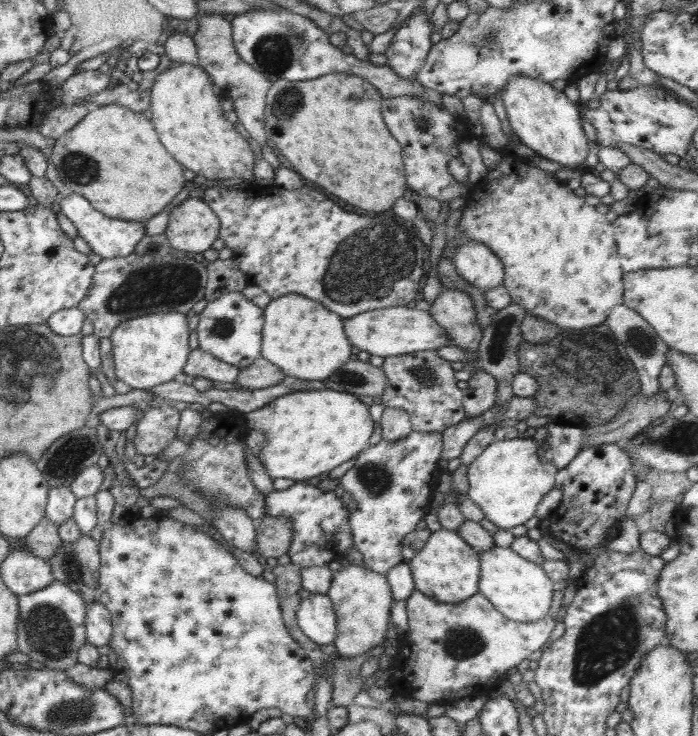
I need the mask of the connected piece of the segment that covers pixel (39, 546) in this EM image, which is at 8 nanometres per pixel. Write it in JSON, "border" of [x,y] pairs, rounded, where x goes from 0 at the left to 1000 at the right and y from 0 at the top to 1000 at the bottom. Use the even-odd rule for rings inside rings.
{"border":[[[63,704],[46,721],[36,730],[33,743],[36,743],[46,754],[70,764],[80,746],[86,743],[89,734],[86,732],[83,715],[72,711]]]}

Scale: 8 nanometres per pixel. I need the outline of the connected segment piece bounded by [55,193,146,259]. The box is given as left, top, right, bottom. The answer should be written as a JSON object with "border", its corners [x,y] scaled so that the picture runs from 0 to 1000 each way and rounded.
{"border":[[[109,262],[93,268],[85,266],[79,283],[105,302],[110,310],[110,318],[116,319],[126,330],[126,334],[130,334],[133,342],[142,345],[146,352],[183,348],[186,344],[192,344],[193,334],[208,322],[206,310],[209,303],[152,293],[150,289],[135,283],[120,266]]]}

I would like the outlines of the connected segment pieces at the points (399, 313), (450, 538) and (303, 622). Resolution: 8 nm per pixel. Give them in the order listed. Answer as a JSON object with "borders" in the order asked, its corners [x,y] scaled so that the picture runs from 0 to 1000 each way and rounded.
{"borders":[[[[557,417],[526,423],[497,432],[493,451],[504,470],[539,484],[570,484],[603,476],[625,476],[645,469],[639,450],[620,433],[616,424],[583,418]]],[[[632,719],[620,723],[585,768],[593,785],[595,802],[626,818],[650,821],[686,804],[686,751],[668,739],[653,721]]],[[[444,807],[431,814],[426,846],[433,859],[453,876],[471,876],[483,860],[483,842],[473,811]]]]}

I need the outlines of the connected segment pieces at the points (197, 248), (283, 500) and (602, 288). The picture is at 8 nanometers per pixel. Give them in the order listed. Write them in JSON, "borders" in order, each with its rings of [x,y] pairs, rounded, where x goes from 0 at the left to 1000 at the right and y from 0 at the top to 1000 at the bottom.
{"borders":[[[[269,268],[244,288],[236,322],[249,342],[292,342],[314,323],[314,296],[287,269]]],[[[433,654],[410,663],[393,664],[380,674],[381,700],[410,702],[418,708],[418,736],[413,757],[430,774],[446,769],[464,769],[481,760],[496,758],[506,742],[499,712],[499,692],[490,686],[490,678],[479,667],[461,667],[456,660]]],[[[739,204],[716,205],[721,211],[719,219],[716,219],[708,231],[699,230],[699,238],[693,245],[693,253],[691,253],[691,258],[693,258],[696,266],[699,266],[699,272],[668,270],[666,277],[660,283],[662,293],[658,299],[660,313],[676,326],[683,326],[695,332],[701,340],[719,355],[723,367],[721,387],[726,391],[732,410],[748,416],[758,428],[765,428],[791,440],[797,440],[807,448],[845,446],[865,439],[868,432],[877,425],[877,420],[880,420],[887,410],[893,410],[894,397],[891,379],[895,370],[891,367],[890,359],[884,352],[884,334],[880,326],[877,303],[868,298],[867,291],[862,291],[862,288],[854,284],[854,280],[840,276],[837,268],[825,266],[822,260],[798,245],[794,236],[764,228],[759,220],[749,213],[748,207]]]]}

